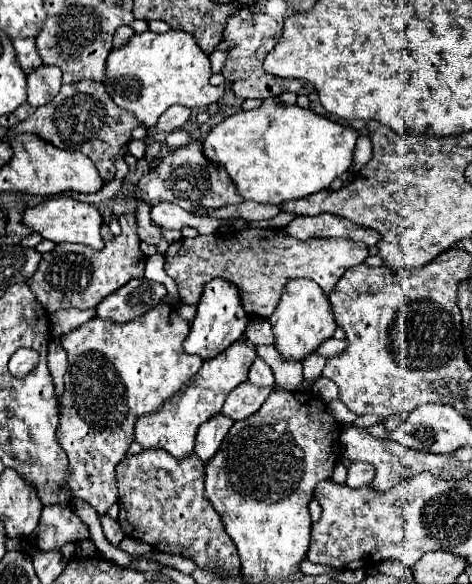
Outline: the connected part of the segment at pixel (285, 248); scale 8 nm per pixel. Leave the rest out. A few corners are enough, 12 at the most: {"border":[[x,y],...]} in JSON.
{"border":[[284,229],[180,239],[164,271],[196,305],[208,279],[268,319],[290,279],[330,293],[368,257],[350,239]]}

